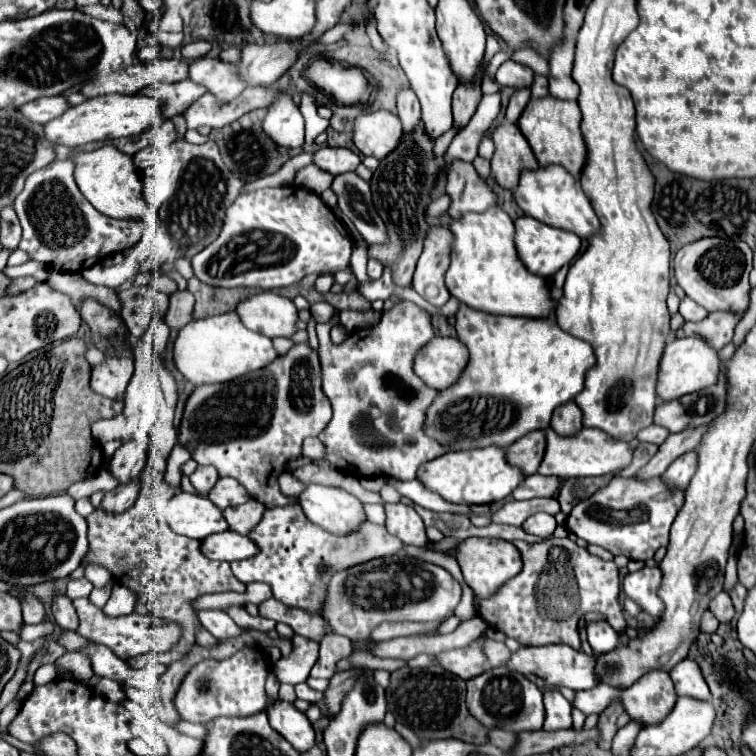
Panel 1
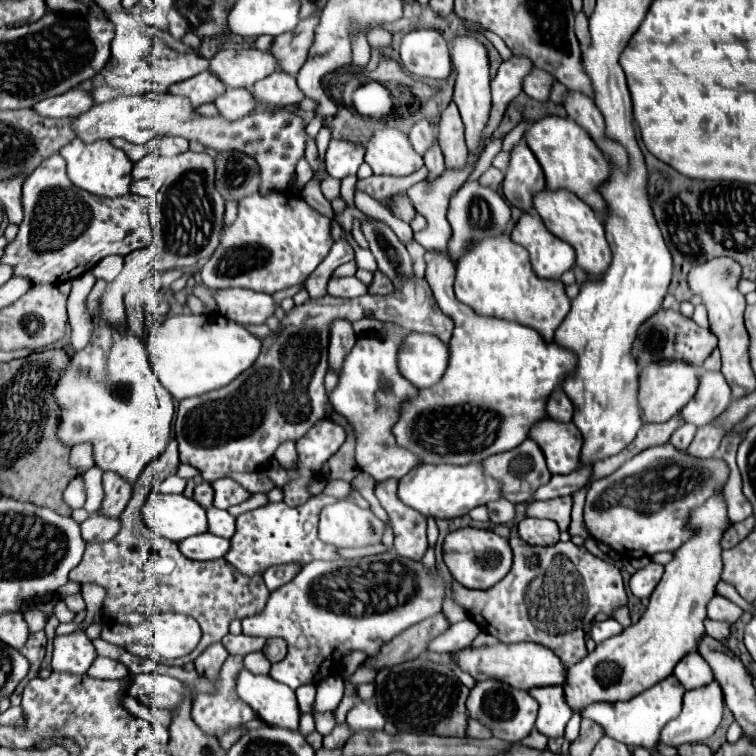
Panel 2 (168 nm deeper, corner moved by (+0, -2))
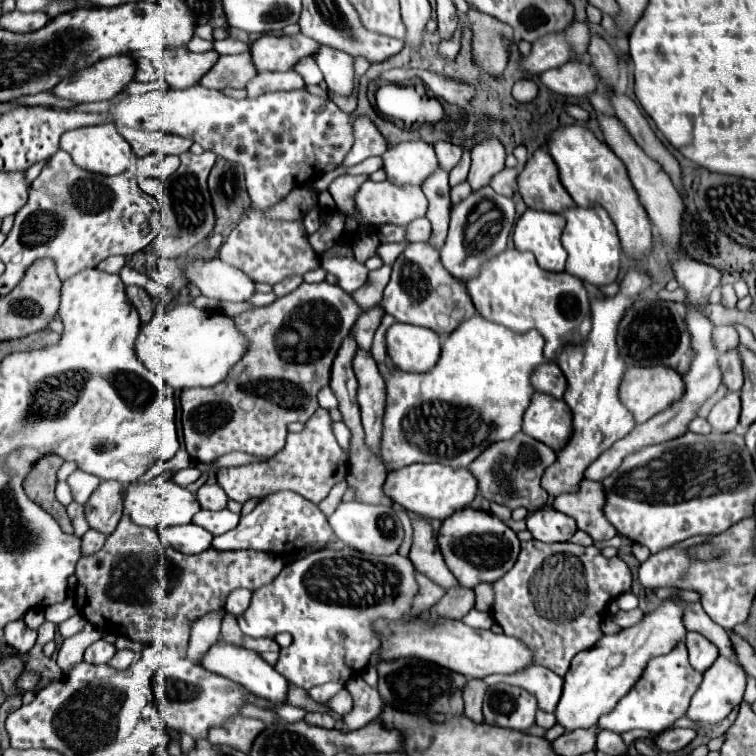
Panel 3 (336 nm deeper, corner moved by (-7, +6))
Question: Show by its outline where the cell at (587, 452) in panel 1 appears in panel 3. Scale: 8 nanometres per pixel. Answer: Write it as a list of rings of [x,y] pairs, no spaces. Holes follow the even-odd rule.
[[[535,392],[531,404],[523,414],[523,432],[553,450],[561,448],[571,436],[571,412],[563,400]]]

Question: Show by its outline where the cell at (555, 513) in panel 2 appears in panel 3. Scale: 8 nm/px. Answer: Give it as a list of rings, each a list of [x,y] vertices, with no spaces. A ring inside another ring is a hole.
[[[583,480],[577,494],[561,494],[555,498],[555,510],[577,520],[579,530],[587,532],[593,540],[609,540],[617,534],[615,526],[603,514],[603,484]]]

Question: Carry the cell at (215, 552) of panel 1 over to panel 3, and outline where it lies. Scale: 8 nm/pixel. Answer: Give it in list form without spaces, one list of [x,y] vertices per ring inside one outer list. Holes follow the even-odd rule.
[[[195,524],[173,526],[173,528],[159,526],[157,534],[165,544],[179,548],[179,552],[183,552],[183,554],[199,554],[205,548],[209,548],[211,540],[213,540],[211,532],[207,532]]]

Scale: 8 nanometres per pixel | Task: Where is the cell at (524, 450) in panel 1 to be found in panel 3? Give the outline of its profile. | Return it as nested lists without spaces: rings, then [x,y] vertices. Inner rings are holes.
[[[519,432],[519,436],[513,436],[511,440],[501,440],[491,444],[491,448],[487,448],[487,452],[483,452],[467,468],[477,478],[479,494],[485,500],[503,504],[511,510],[523,506],[529,512],[535,512],[541,510],[547,502],[547,492],[541,488],[541,476],[543,470],[553,462],[555,462],[553,448],[547,448],[543,442]]]

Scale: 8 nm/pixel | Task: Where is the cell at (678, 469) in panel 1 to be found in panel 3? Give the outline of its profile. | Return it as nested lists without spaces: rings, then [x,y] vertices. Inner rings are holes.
[[[727,392],[727,396],[713,406],[707,420],[713,432],[731,432],[739,424],[739,414],[741,414],[739,392]]]

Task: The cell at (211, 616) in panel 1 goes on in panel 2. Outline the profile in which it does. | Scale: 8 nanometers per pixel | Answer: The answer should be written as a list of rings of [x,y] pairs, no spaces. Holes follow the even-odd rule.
[[[226,634],[222,640],[222,646],[230,652],[230,654],[250,654],[254,650],[262,650],[262,646],[266,644],[264,638],[258,638],[258,636],[244,636],[244,634]]]

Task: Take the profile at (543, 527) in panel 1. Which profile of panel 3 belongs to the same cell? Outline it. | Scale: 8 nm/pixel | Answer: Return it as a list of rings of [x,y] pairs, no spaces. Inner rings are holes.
[[[551,508],[531,512],[527,516],[527,528],[533,538],[541,542],[567,542],[577,532],[577,524],[571,516]]]

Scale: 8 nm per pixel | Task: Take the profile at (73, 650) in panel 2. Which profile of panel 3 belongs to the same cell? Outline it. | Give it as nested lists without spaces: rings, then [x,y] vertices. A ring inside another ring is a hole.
[[[97,640],[85,650],[85,662],[87,664],[107,664],[115,656],[115,652],[117,648],[113,644],[105,640]]]

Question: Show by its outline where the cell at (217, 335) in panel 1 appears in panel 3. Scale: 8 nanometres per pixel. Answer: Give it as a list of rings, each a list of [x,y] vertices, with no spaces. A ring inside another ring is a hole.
[[[157,304],[155,316],[147,324],[141,324],[135,340],[137,360],[175,390],[223,382],[245,350],[247,340],[237,330],[233,318],[215,310],[199,310],[193,304]]]

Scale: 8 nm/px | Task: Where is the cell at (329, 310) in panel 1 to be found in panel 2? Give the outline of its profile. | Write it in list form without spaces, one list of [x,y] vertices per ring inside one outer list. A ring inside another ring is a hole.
[[[338,318],[330,324],[330,368],[334,372],[340,372],[340,366],[344,362],[344,356],[348,354],[348,350],[352,348],[356,340],[356,334],[352,330],[352,324],[344,318]]]

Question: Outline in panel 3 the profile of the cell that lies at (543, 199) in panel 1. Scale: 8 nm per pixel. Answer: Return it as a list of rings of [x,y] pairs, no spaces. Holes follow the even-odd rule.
[[[595,206],[595,208],[569,208],[563,212],[563,216],[567,220],[567,226],[561,242],[569,254],[565,272],[593,286],[607,286],[615,282],[621,266],[621,260],[619,260],[621,246],[619,246],[617,228],[609,218],[609,214],[601,206]]]

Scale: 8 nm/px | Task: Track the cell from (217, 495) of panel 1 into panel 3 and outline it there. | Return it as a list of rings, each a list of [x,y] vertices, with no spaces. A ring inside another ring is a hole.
[[[319,408],[315,416],[311,416],[311,420],[305,422],[305,428],[301,432],[287,436],[287,444],[277,456],[265,462],[251,462],[235,468],[221,468],[217,472],[217,484],[225,490],[225,494],[231,500],[239,504],[245,504],[251,498],[265,498],[279,490],[293,490],[303,498],[319,504],[335,484],[345,480],[347,468],[349,468],[347,452],[335,440],[327,410]]]

